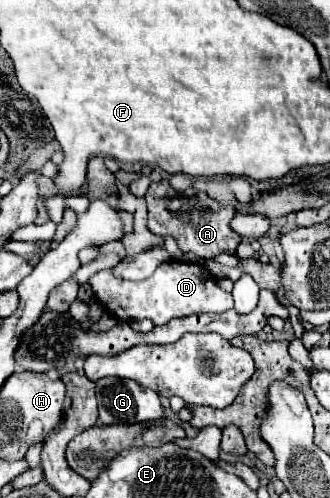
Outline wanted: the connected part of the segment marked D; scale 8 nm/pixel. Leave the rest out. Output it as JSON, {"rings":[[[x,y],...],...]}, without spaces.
{"rings":[[[166,261],[162,263],[152,277],[142,281],[126,281],[116,279],[110,271],[100,271],[88,279],[94,287],[94,293],[100,303],[106,305],[110,315],[116,315],[120,321],[130,319],[150,319],[154,325],[164,325],[170,319],[196,315],[204,311],[224,313],[228,311],[234,301],[232,295],[220,289],[218,281],[206,273],[206,267],[198,263],[184,263],[184,261]]]}

